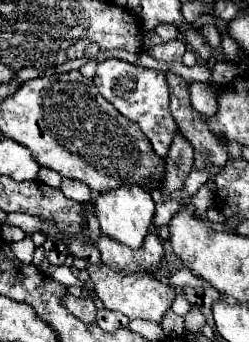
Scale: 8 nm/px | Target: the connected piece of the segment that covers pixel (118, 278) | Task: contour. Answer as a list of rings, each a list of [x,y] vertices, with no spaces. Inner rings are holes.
[[[88,265],[86,267],[90,273],[90,279],[94,283],[94,291],[98,299],[104,303],[106,309],[110,311],[120,311],[130,319],[148,319],[154,323],[160,323],[166,311],[170,309],[176,291],[168,283],[162,283],[160,279],[148,275],[148,273],[134,273],[134,275],[124,275],[124,271],[114,271],[112,267],[102,265]]]

